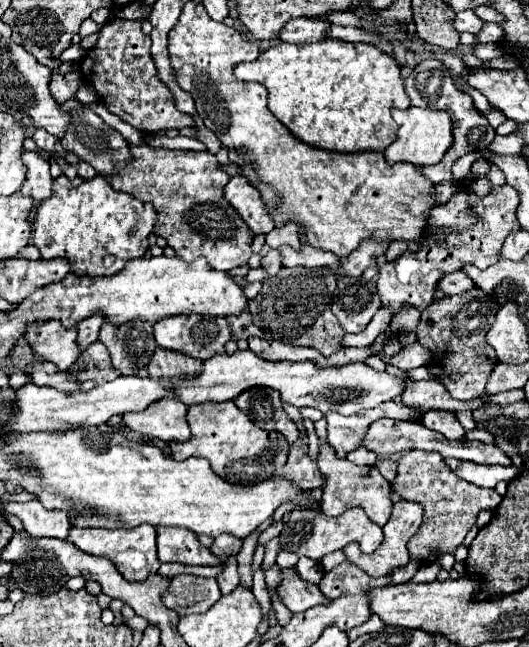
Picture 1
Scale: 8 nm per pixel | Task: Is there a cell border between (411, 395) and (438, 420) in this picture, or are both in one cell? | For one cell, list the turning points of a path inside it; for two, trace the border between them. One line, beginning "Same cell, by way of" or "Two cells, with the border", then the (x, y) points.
Two cells, with the border (425, 413), (430, 410), (452, 411), (454, 414), (456, 414), (457, 419), (461, 422), (461, 425), (463, 426), (463, 429), (465, 429), (466, 432)

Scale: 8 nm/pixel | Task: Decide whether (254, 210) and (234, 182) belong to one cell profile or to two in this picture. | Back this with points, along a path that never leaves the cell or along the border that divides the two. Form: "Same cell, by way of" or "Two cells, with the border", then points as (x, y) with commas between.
Same cell, by way of (241, 195)

